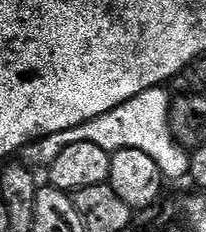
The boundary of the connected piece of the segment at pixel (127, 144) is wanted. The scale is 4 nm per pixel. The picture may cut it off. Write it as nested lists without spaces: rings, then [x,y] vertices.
[[[158,86],[151,90],[143,90],[143,94],[135,94],[127,102],[115,106],[115,110],[107,110],[107,114],[99,114],[99,118],[91,118],[71,130],[56,132],[35,140],[23,150],[24,163],[30,166],[47,166],[55,162],[59,150],[71,146],[71,142],[95,142],[95,146],[103,146],[110,154],[119,150],[143,150],[159,166],[162,177],[169,180],[185,180],[189,174],[190,153],[173,137],[169,125],[169,106],[171,96],[164,87]]]

